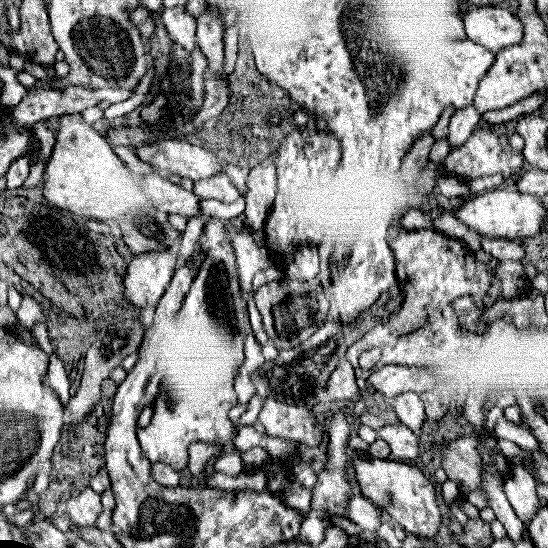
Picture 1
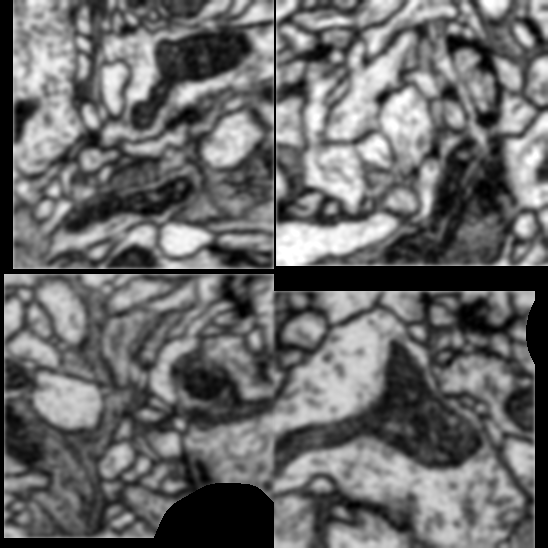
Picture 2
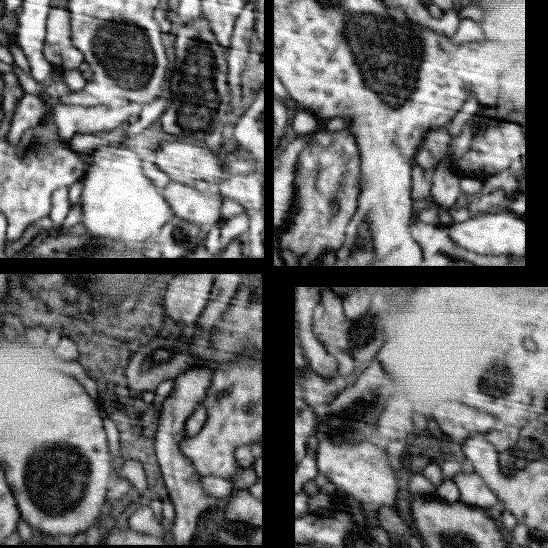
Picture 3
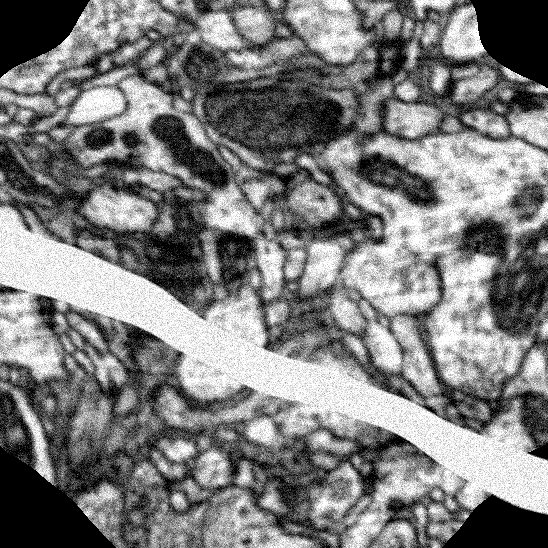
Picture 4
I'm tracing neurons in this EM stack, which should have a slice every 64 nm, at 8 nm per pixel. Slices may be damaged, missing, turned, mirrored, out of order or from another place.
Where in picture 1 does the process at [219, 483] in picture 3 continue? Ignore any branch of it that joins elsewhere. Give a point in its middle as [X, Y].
[161, 474]

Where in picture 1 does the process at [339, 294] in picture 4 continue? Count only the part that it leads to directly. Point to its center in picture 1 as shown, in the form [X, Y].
[209, 24]

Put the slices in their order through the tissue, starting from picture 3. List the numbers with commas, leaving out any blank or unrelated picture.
3, 1, 2, 4

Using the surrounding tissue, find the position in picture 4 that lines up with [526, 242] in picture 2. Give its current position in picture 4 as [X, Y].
[280, 168]

